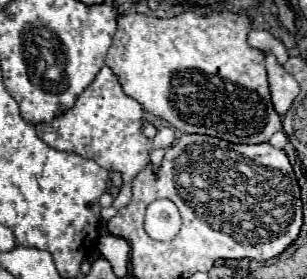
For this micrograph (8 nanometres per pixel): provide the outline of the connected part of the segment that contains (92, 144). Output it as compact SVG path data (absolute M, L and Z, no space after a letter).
M102 67L92 85L88 85L84 93L76 99L74 107L56 117L50 123L50 129L48 123L38 123L36 133L46 145L58 151L76 153L84 159L96 161L100 167L108 171L118 171L122 175L122 187L118 197L114 199L114 207L118 205L116 209L122 209L130 201L132 181L148 165L150 153L160 147L168 149L174 143L174 135L156 135L154 139L148 139L142 133L142 119L142 109L138 113L136 99L124 95L120 91L116 75L108 67Z

